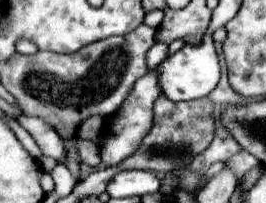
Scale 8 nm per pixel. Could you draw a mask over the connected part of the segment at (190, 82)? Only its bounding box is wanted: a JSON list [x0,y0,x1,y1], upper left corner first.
[157,35,221,101]

